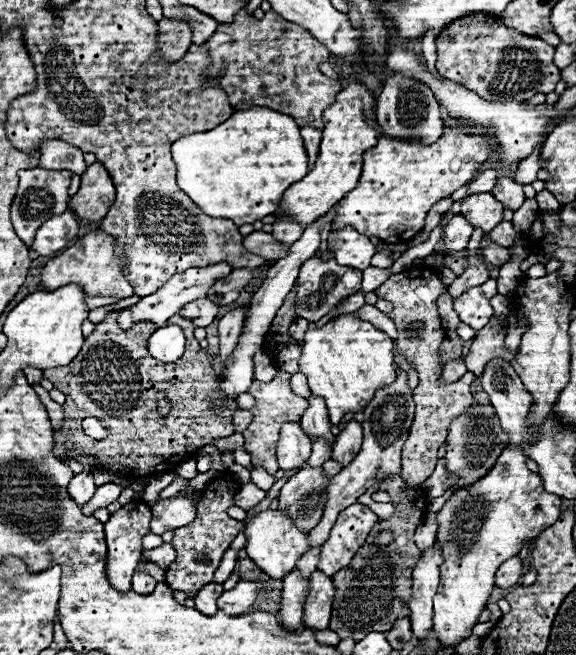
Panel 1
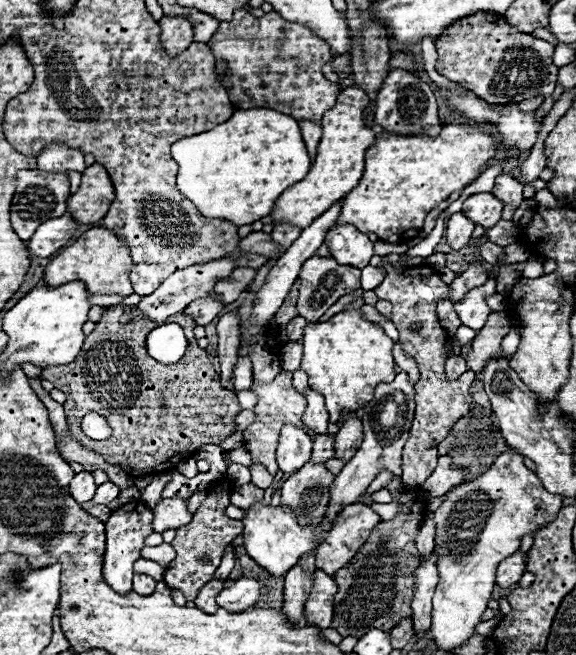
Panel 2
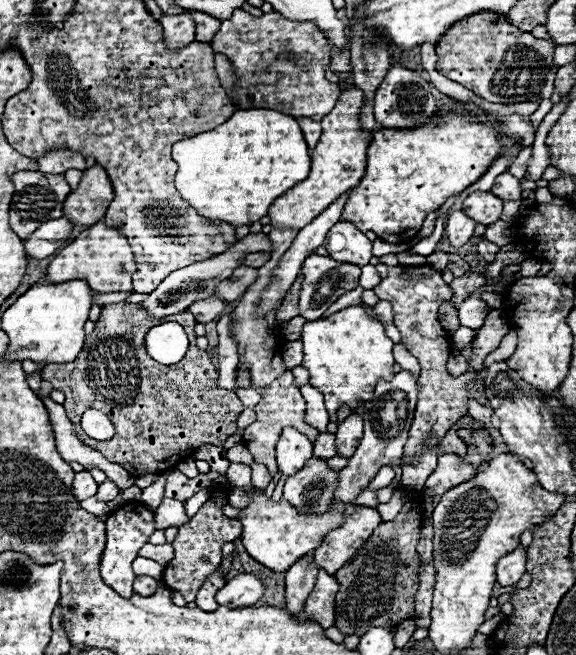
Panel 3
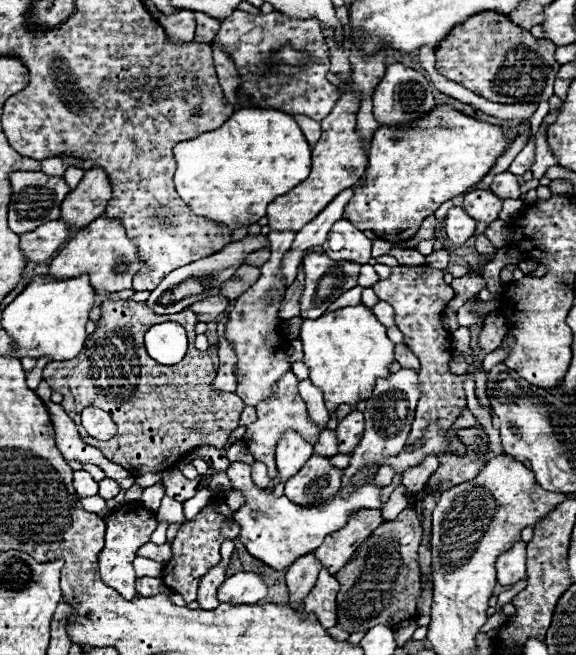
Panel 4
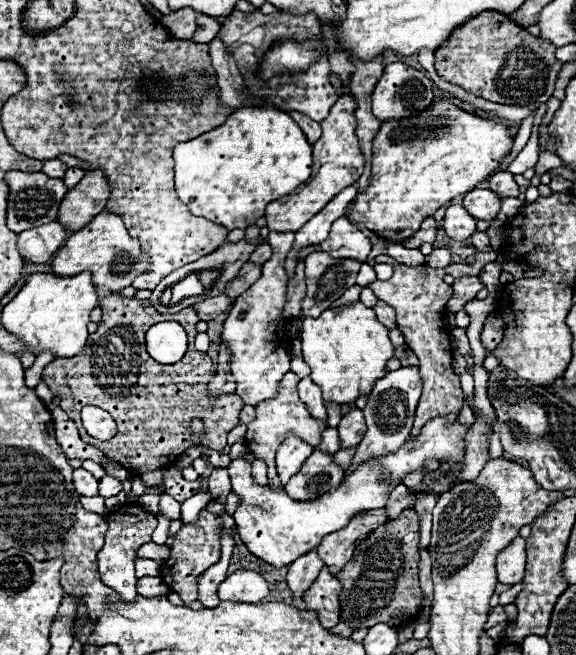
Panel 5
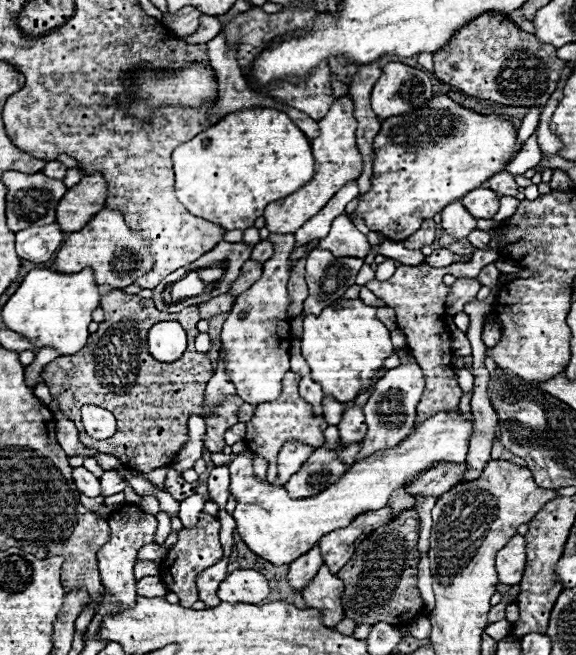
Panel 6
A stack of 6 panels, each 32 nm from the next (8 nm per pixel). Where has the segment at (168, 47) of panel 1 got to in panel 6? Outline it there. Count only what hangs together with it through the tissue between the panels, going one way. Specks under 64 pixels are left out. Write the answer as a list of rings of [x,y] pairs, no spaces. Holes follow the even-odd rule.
[[[186,6],[186,8],[182,8],[180,12],[166,14],[166,16],[162,18],[162,22],[170,28],[170,32],[172,32],[176,38],[178,38],[178,36],[186,38],[186,36],[190,36],[192,32],[196,32],[196,28],[198,28],[198,18],[200,18],[200,12],[198,12],[196,8],[192,8],[192,6]]]

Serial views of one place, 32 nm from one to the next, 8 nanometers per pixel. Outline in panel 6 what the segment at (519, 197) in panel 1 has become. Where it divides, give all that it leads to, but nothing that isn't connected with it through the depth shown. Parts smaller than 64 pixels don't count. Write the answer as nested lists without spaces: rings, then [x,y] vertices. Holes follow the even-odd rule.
[[[498,172],[488,180],[488,188],[492,188],[498,196],[516,196],[518,184],[514,182],[514,176],[510,172]]]

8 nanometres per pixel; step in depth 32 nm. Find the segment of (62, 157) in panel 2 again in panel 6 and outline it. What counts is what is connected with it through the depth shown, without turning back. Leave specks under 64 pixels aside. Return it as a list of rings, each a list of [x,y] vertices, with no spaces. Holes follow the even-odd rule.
[[[50,160],[50,162],[46,162],[46,166],[44,166],[42,172],[44,172],[48,178],[62,180],[62,178],[66,176],[66,170],[68,170],[68,166],[64,166],[62,162],[58,162],[58,160]]]

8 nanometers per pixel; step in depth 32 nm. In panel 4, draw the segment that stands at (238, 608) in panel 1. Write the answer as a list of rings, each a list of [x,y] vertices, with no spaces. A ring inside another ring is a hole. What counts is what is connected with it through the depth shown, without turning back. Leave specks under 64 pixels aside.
[[[236,572],[218,590],[218,600],[230,604],[256,604],[264,596],[266,584],[254,572]]]

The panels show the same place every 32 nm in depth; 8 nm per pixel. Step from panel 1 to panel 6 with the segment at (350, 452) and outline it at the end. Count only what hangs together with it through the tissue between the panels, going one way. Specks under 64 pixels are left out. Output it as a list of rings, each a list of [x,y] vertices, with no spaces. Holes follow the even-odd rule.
[[[358,406],[348,408],[344,412],[340,424],[338,424],[338,430],[340,430],[340,442],[344,446],[358,444],[364,438],[364,432],[366,432],[366,422],[364,422],[362,408],[358,408]]]

